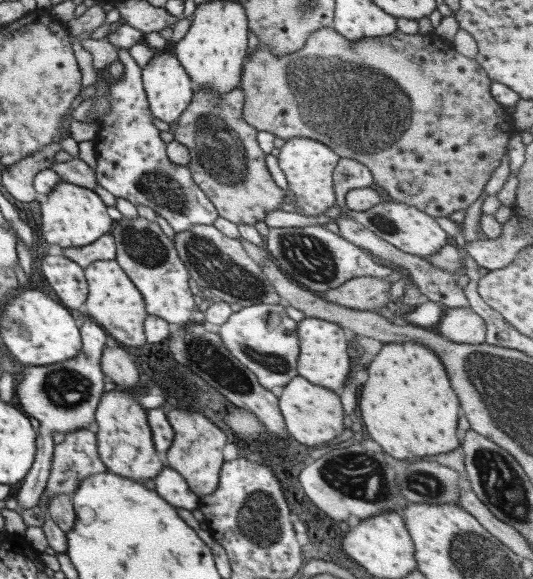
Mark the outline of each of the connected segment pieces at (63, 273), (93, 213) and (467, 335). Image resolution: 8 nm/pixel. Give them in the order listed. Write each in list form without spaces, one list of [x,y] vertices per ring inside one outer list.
[[[45,255],[41,272],[65,308],[75,311],[85,302],[86,280],[78,264],[63,255]]]
[[[59,181],[45,196],[39,198],[39,203],[43,240],[48,244],[57,244],[61,249],[91,244],[111,228],[112,220],[105,211],[106,206],[95,191],[88,188]]]
[[[446,307],[434,329],[454,343],[481,344],[484,342],[486,324],[470,307]]]

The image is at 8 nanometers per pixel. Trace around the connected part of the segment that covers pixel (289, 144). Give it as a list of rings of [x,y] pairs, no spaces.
[[[289,138],[279,148],[277,163],[287,182],[287,200],[294,202],[297,213],[304,217],[319,216],[334,205],[332,174],[338,160],[328,146],[310,138]]]

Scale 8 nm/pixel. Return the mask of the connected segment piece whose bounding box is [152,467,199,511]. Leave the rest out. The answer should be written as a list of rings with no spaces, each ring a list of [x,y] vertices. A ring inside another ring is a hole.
[[[163,467],[152,478],[156,494],[172,507],[181,507],[185,510],[198,508],[199,498],[190,491],[185,479],[172,468]]]

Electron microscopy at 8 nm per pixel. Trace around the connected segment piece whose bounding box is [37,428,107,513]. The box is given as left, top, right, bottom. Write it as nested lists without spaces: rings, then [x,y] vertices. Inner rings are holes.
[[[81,428],[77,432],[69,432],[65,435],[62,442],[54,444],[52,457],[50,460],[49,476],[47,477],[43,494],[37,502],[39,510],[46,512],[47,501],[53,495],[71,495],[75,493],[78,484],[86,477],[98,472],[106,472],[105,465],[101,462],[98,452],[96,451],[96,438],[93,432],[86,428]]]

